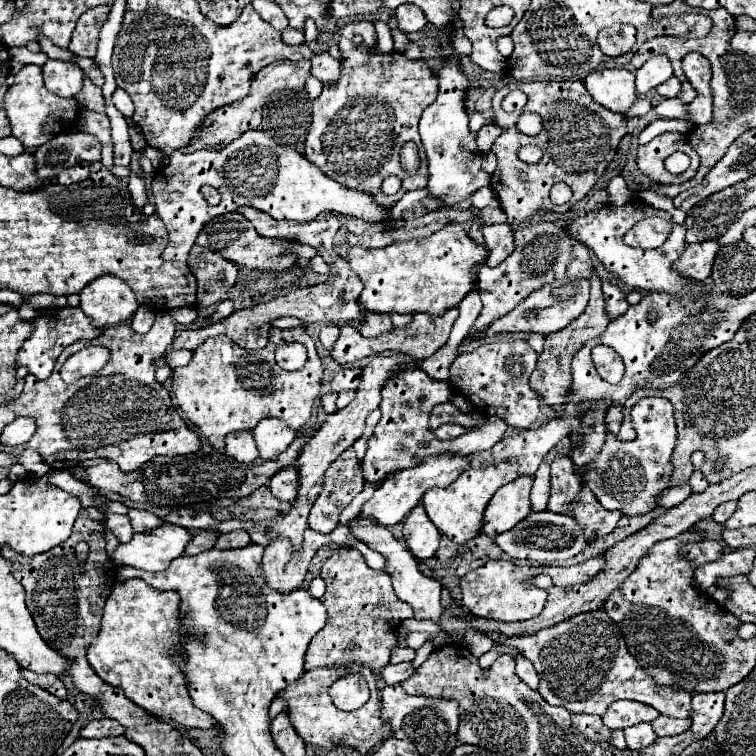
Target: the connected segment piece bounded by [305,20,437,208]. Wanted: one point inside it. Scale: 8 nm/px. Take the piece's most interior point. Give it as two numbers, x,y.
360,122

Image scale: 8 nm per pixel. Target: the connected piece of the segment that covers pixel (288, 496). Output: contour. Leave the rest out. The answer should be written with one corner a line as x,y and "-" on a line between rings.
287,466
285,470
279,470
271,478
271,486
269,488
271,488
275,498
293,502
295,496
297,496
297,468
295,466

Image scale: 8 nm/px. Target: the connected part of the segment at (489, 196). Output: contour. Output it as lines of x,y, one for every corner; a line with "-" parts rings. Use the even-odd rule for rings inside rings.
487,186
487,188
477,190
477,192
471,196
471,204
473,204
475,208
485,208
485,206
497,208
497,206
499,206
499,200
497,200
497,196
493,194
493,190

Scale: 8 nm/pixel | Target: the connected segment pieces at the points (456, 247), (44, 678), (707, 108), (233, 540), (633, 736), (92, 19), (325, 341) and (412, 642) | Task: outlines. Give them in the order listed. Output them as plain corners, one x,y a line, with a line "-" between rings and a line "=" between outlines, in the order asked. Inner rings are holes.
449,224
429,238
421,238
413,242
395,242
381,250
365,250
361,246
353,246
347,260
365,284
359,296
359,304
363,310
387,312
387,314
389,312
399,312
399,314
425,312
425,314
439,316
439,314
445,314
445,310
459,306
459,302
475,288
477,278
473,276
471,270
477,264
483,264
487,256
489,256
489,250
483,244
473,242
461,224
=
21,670
21,674
31,684
35,684
35,686
39,686
39,688
43,688
43,690
47,690
47,692
59,696
59,698
67,698
67,690
57,676
53,676
53,674
33,674
31,670
=
711,92
697,94
697,98
689,104
689,114
695,124
709,124
713,118
713,98
=
235,530
235,532
223,534
217,540
217,548
221,548
221,550
225,550
225,548
245,548
249,544
251,544
251,538
245,530
=
641,724
641,726
629,726
623,730
625,732
625,740
627,746
631,750
643,750
647,746
651,746
657,740
657,734
653,732
651,724
=
97,6
97,8
81,14
77,28
73,32
73,38
69,42
69,50
73,54
95,58
95,50
97,50
97,42
99,42
99,30
105,24
109,12
111,12
111,6
=
331,324
321,327
319,333
319,341
326,349
330,350
331,344
335,343
335,341
339,337
339,333
339,327
336,325
=
411,632
407,634
407,646
411,646
413,650
419,650
427,642
427,638
429,638
427,632

